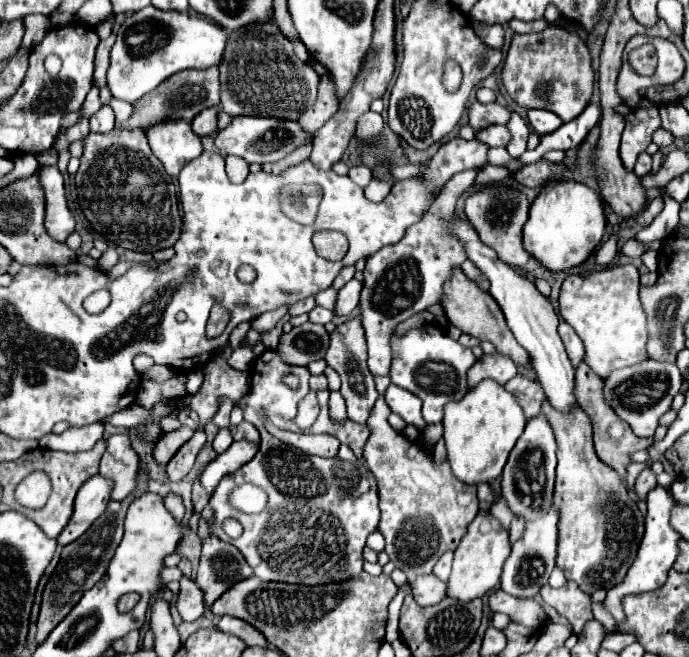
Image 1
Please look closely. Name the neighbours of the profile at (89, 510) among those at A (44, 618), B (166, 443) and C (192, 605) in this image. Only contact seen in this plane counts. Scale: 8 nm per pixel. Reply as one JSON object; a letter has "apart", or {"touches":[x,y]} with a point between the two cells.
{"A":{"touches":[91,524]},"B":"apart","C":"apart"}

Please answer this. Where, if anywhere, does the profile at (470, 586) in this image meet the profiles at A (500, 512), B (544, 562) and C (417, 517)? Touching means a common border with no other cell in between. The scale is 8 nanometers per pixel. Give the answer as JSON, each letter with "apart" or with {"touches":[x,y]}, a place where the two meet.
{"A":{"touches":[498,521]},"B":{"touches":[503,565]},"C":{"touches":[465,532]}}

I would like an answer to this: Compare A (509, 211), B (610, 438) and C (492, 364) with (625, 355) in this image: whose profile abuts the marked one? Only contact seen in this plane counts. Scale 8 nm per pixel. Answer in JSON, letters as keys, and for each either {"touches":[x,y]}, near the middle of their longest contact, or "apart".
{"A":"apart","B":{"touches":[592,370]},"C":"apart"}

